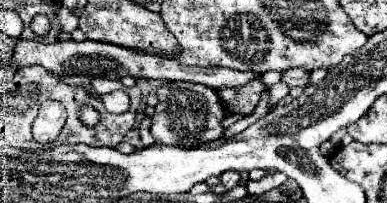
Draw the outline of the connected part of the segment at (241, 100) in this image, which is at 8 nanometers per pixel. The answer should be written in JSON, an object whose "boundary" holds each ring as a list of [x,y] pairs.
{"boundary":[[[254,79],[252,83],[238,87],[238,89],[218,89],[220,91],[220,99],[224,103],[230,105],[232,113],[242,113],[242,115],[250,115],[260,99],[260,93],[266,87],[262,85],[260,79]]]}

